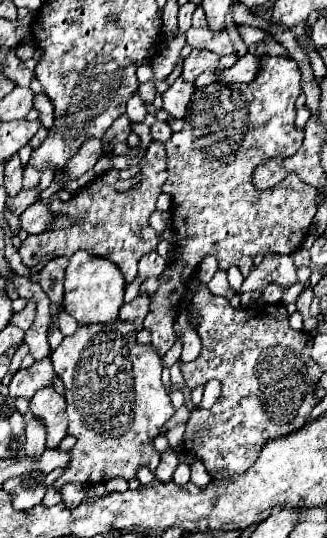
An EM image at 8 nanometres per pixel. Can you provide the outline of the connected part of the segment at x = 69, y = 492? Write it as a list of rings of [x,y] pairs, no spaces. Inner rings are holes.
[[[67,485],[67,487],[63,487],[61,495],[63,495],[63,503],[67,505],[67,509],[75,509],[85,499],[85,487],[83,485]]]

